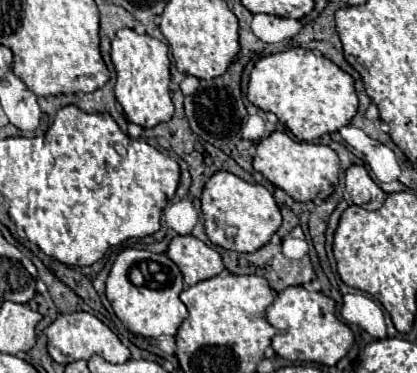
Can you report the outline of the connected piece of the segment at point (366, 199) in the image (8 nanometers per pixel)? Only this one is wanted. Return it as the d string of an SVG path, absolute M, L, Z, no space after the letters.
M352 165L346 171L346 189L352 197L352 201L364 209L380 209L382 201L386 199L386 193L372 181L368 171L360 165Z

